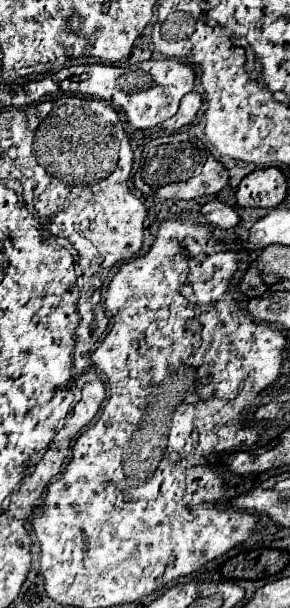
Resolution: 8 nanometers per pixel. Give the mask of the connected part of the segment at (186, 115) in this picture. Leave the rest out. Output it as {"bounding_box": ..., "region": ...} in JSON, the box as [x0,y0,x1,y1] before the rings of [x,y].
{"bounding_box":[163,92,203,132],"region":[[[189,92],[189,94],[181,100],[181,106],[179,106],[177,114],[175,114],[173,118],[169,118],[169,120],[163,122],[163,128],[175,132],[175,130],[179,130],[179,128],[183,128],[183,126],[189,126],[189,124],[193,122],[193,118],[197,116],[199,108],[201,108],[201,102],[203,102],[203,98],[201,98],[199,92]]]}

